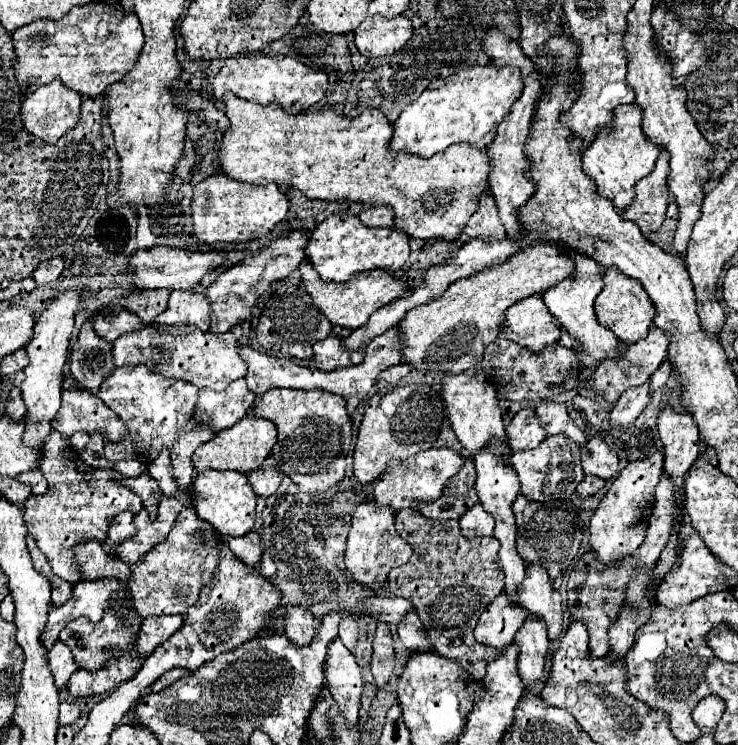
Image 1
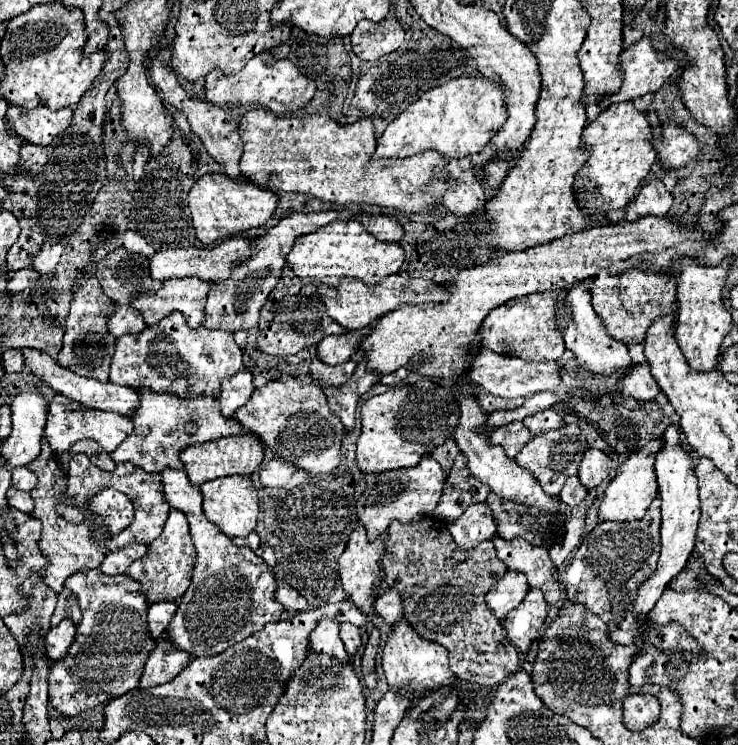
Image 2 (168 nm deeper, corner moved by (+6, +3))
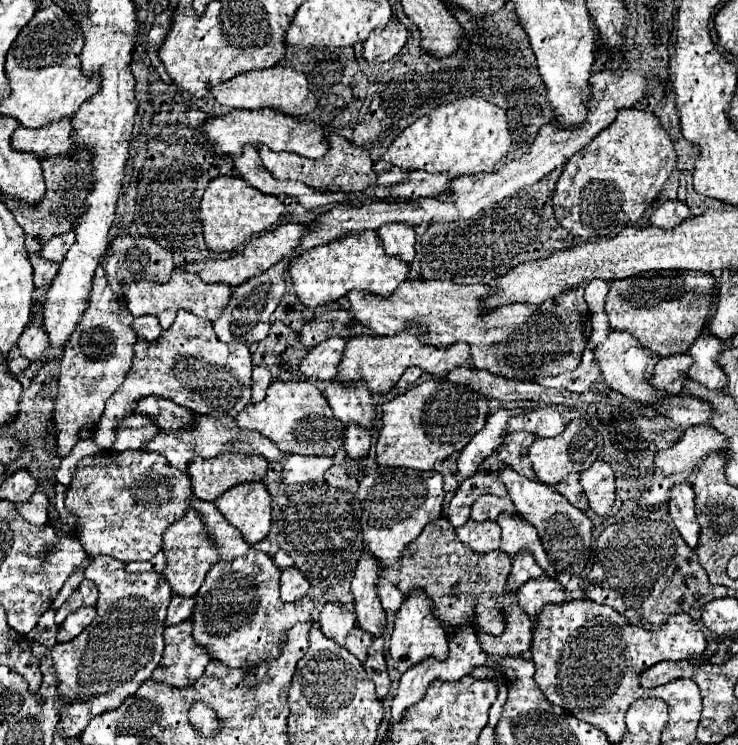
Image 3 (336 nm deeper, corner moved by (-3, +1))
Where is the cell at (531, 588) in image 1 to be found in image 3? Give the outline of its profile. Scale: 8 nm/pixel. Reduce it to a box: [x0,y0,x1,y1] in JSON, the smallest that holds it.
[498,515,558,579]

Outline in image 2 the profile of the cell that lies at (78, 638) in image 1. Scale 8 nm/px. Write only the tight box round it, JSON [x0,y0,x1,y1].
[51,601,81,625]

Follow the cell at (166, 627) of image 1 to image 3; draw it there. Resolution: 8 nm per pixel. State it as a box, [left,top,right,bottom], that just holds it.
[166,595,196,625]

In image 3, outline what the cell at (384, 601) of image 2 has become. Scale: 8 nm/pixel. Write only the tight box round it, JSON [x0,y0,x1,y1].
[376,577,404,613]

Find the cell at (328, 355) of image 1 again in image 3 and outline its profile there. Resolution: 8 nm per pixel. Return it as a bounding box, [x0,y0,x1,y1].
[324,381,376,431]

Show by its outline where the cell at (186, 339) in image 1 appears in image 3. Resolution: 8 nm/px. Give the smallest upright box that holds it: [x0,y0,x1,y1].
[92,311,252,449]

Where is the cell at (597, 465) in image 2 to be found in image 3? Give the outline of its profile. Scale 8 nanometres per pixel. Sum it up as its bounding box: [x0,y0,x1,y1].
[580,461,614,517]

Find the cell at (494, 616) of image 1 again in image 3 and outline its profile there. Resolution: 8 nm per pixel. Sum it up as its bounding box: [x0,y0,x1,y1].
[508,551,544,593]

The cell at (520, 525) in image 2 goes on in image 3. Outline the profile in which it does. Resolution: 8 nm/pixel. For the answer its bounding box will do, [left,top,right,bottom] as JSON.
[470,495,516,521]

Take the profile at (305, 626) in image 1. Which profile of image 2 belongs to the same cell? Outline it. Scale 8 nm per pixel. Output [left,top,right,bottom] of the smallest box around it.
[275,581,309,615]

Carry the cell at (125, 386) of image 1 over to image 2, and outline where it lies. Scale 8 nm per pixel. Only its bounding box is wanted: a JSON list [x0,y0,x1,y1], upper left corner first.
[111,389,245,473]

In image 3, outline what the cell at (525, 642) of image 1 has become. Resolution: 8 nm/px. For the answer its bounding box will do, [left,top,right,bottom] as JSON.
[516,575,566,621]

